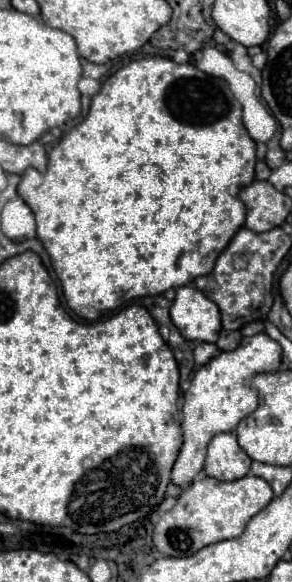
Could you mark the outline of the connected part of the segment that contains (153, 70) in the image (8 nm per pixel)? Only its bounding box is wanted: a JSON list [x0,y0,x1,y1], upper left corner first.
[17,56,257,320]

